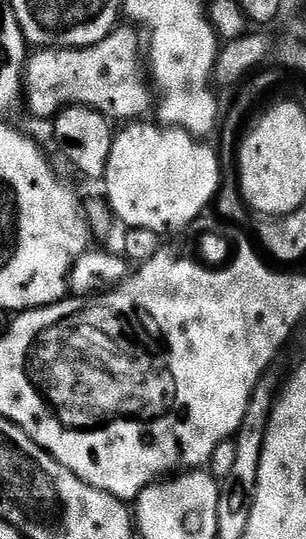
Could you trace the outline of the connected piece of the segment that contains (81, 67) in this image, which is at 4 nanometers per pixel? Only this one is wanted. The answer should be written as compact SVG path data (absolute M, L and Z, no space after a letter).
M117 27L109 36L102 38L102 42L89 48L42 48L33 51L24 65L26 108L45 122L55 118L63 108L73 106L92 108L113 122L132 122L143 117L140 116L143 112L151 113L154 108L154 92L146 79L146 68L142 63L142 36L135 27L127 27Z

